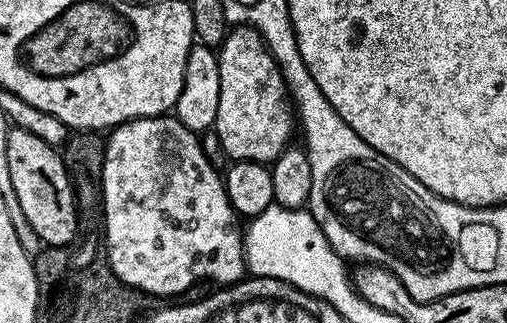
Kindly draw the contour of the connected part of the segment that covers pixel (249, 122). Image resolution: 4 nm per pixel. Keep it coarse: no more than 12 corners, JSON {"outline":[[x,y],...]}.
{"outline":[[259,31],[218,46],[214,130],[232,161],[271,163],[294,106]]}

